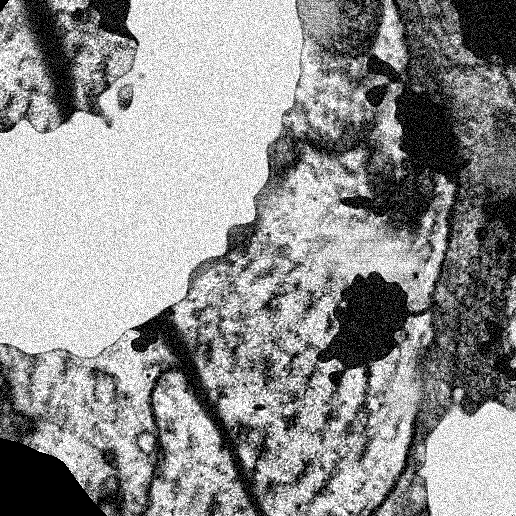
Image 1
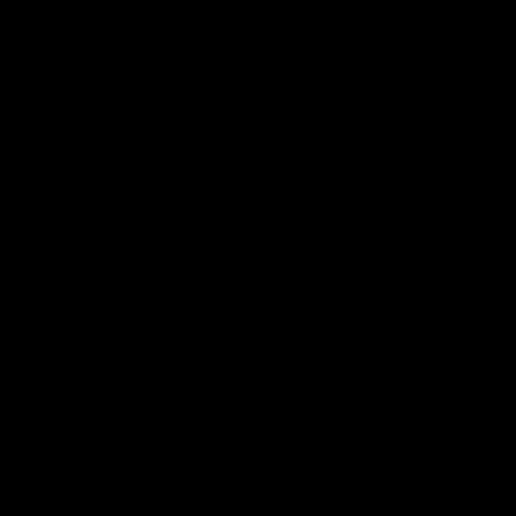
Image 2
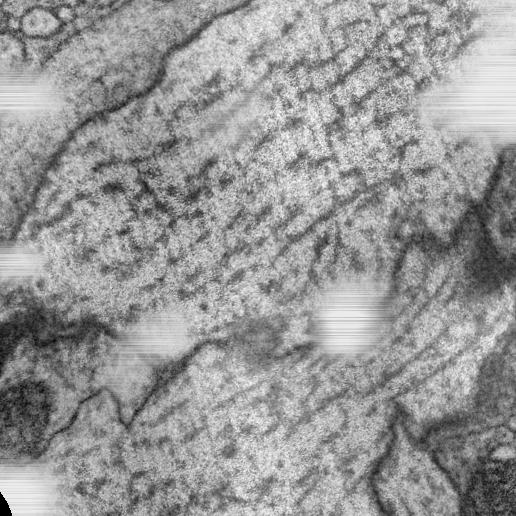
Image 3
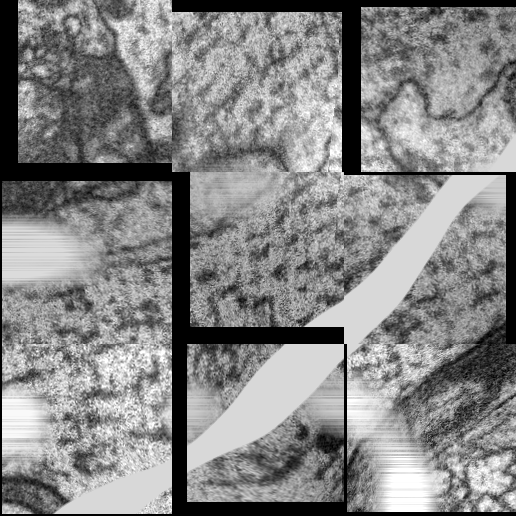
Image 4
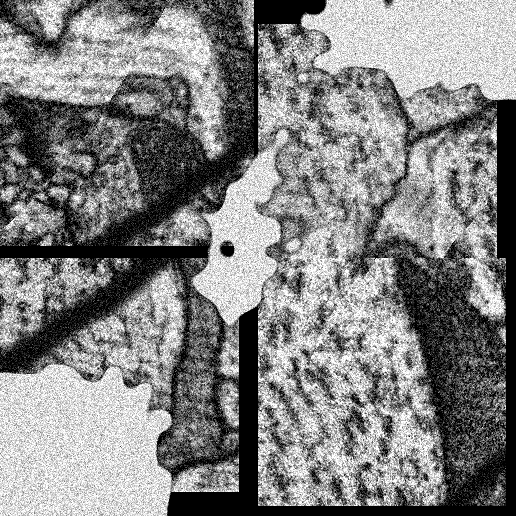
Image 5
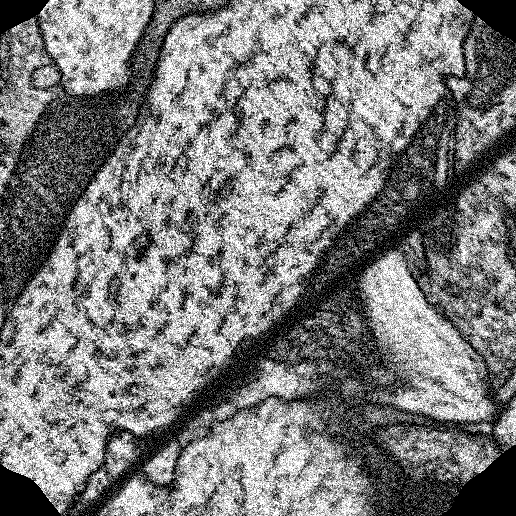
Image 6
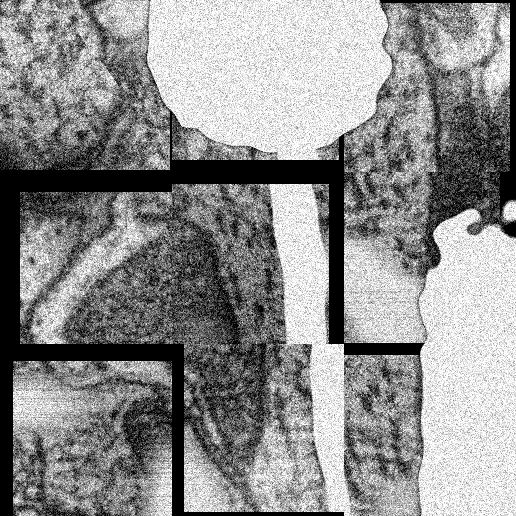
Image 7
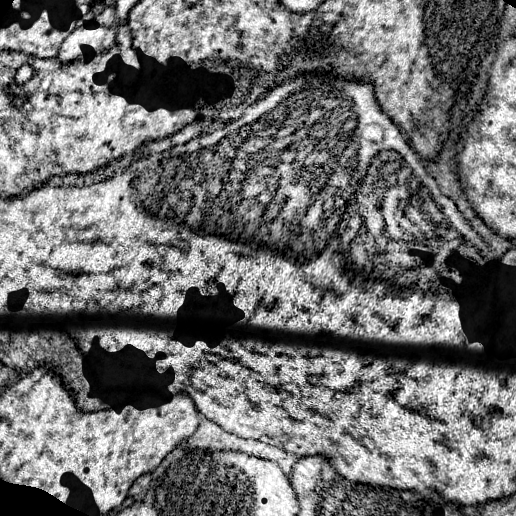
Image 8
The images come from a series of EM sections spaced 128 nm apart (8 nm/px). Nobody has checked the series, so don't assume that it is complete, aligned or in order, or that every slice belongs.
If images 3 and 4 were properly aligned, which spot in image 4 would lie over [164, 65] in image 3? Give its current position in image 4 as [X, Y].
[358, 460]

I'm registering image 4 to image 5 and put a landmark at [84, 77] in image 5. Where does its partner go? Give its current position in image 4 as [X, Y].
[159, 98]

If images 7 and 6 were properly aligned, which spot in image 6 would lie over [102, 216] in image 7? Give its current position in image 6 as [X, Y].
[307, 412]

